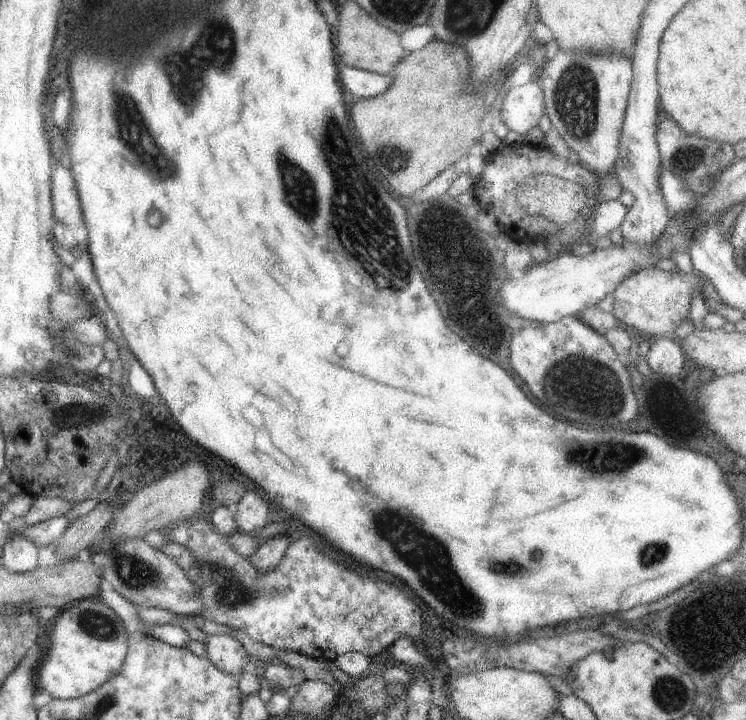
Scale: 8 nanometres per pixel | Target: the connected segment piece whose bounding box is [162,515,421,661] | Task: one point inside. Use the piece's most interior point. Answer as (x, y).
(309, 603)

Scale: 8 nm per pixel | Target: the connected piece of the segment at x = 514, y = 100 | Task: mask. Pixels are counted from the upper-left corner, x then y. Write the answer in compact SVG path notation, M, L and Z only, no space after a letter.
M527 82L523 86L515 86L507 90L495 114L508 130L520 135L537 127L539 118L544 114L544 102L537 83Z

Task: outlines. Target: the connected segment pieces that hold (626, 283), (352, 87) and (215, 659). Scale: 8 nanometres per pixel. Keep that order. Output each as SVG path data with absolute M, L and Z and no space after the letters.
M649 267L628 276L613 290L613 308L611 314L617 322L635 328L643 338L650 336L672 335L674 328L685 319L688 314L691 294L695 290L702 290L705 278L693 270L681 272L679 267L673 270Z
M347 66L339 67L338 78L348 102L383 94L393 82L391 73L381 75Z
M205 634L203 640L207 660L227 674L238 675L252 669L248 654L242 650L241 644L230 634Z

